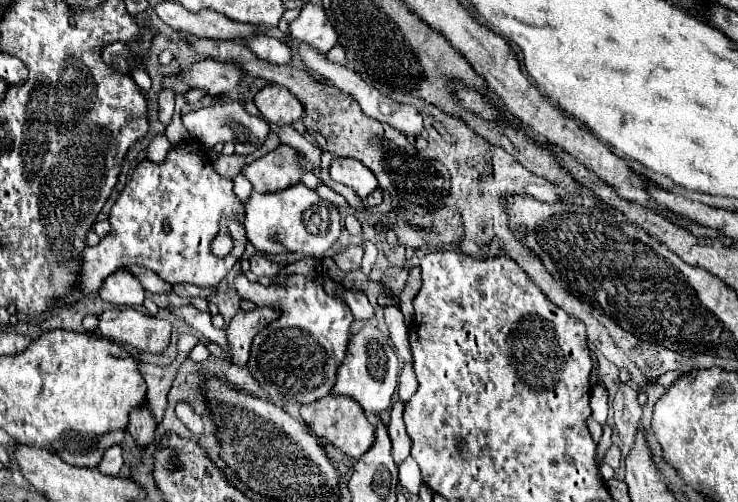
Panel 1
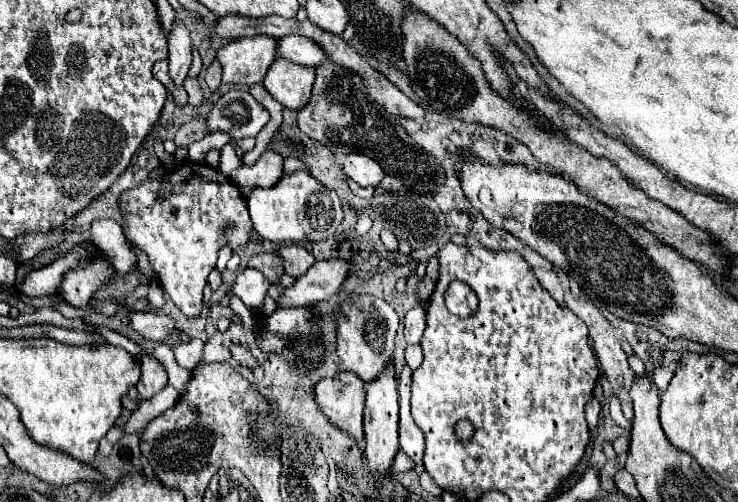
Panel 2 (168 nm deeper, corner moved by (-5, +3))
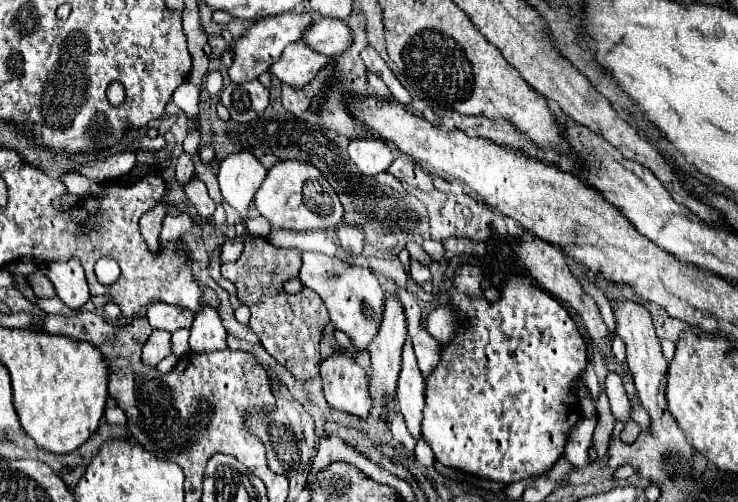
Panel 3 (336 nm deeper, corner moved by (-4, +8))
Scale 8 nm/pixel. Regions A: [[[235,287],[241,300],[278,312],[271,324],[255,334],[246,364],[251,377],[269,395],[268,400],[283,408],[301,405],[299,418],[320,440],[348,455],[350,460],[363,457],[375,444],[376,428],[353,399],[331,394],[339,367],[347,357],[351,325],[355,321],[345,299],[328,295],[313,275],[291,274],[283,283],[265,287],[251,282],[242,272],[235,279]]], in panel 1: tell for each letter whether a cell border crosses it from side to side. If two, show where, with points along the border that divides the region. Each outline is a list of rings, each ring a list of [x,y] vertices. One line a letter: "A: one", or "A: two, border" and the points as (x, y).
A: two, border (330, 394), (308, 404), (301, 405)

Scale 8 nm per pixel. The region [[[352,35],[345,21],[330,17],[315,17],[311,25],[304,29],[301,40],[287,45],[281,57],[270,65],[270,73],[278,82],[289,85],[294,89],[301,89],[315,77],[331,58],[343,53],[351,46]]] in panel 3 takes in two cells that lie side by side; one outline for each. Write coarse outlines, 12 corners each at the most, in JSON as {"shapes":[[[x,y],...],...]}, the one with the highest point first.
{"shapes":[[[317,16],[301,42],[332,58],[351,46],[345,21]],[[299,40],[270,65],[278,82],[301,89],[330,61]]]}

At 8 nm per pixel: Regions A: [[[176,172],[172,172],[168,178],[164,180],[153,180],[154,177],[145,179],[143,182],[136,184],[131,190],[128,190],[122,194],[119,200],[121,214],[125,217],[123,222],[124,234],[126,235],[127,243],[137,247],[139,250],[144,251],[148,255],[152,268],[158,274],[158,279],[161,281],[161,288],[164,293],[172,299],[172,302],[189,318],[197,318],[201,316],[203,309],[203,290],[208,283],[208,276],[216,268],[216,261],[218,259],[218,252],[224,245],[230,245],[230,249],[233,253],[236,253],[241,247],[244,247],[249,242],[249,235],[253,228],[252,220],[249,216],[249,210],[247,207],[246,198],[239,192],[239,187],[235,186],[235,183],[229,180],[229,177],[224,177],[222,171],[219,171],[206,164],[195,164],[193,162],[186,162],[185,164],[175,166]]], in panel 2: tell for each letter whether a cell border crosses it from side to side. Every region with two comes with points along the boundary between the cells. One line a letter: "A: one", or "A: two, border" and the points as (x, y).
A: one

